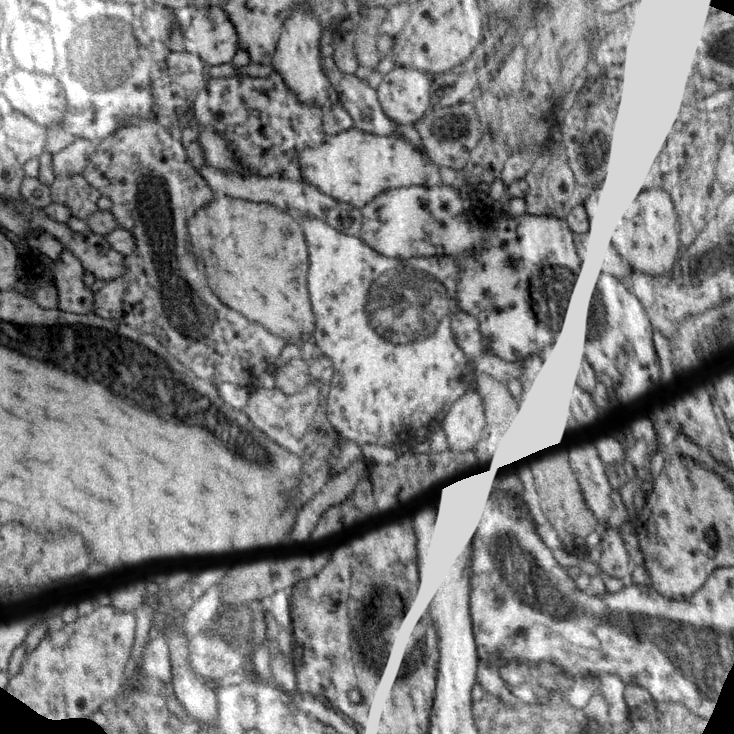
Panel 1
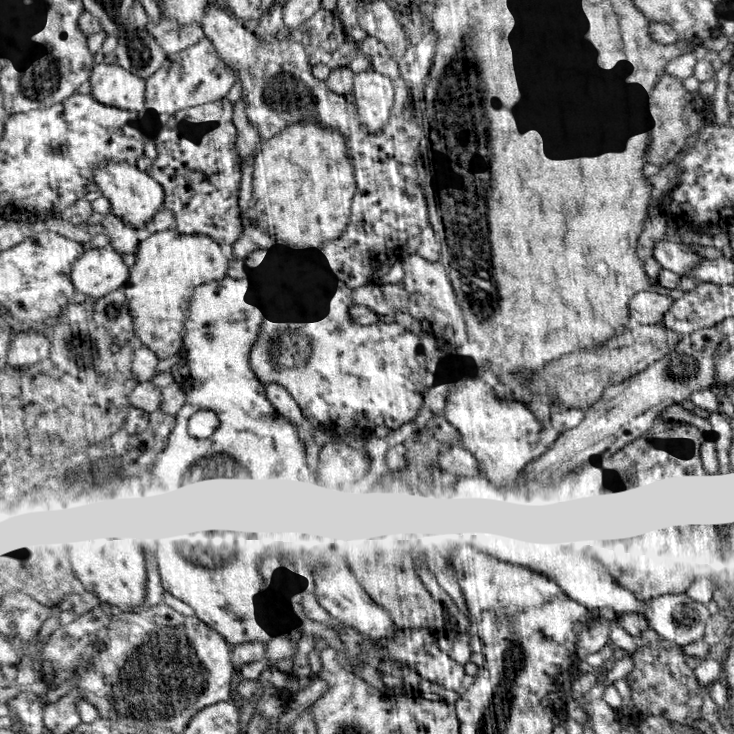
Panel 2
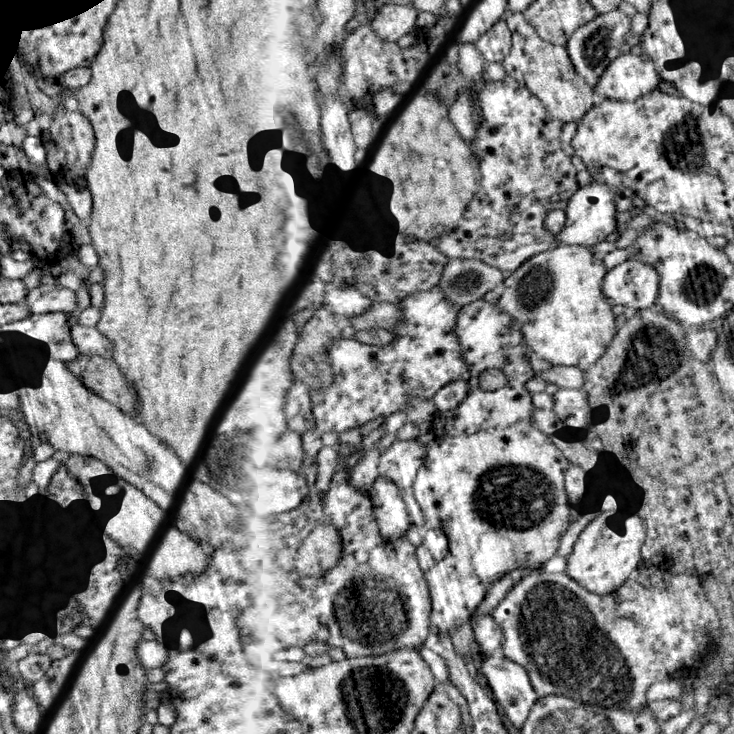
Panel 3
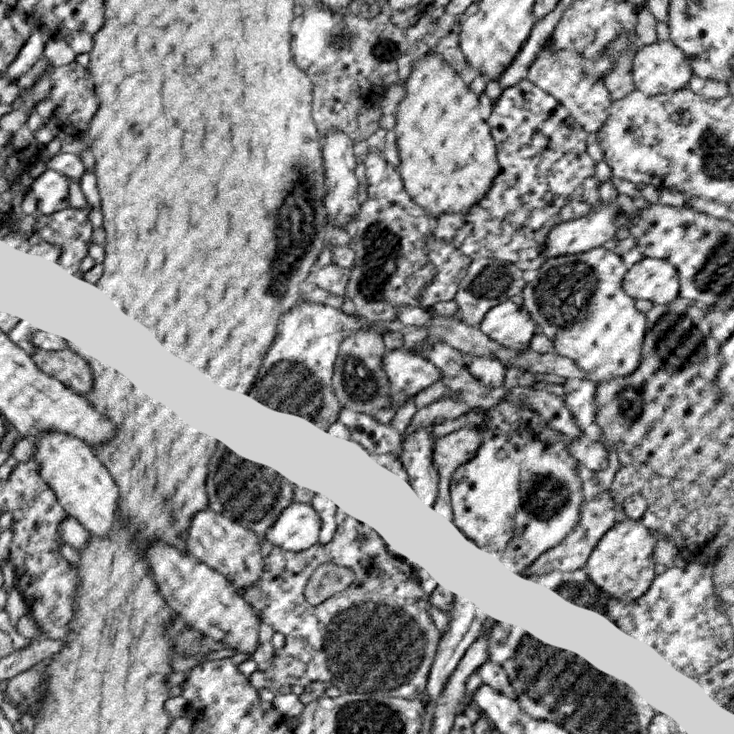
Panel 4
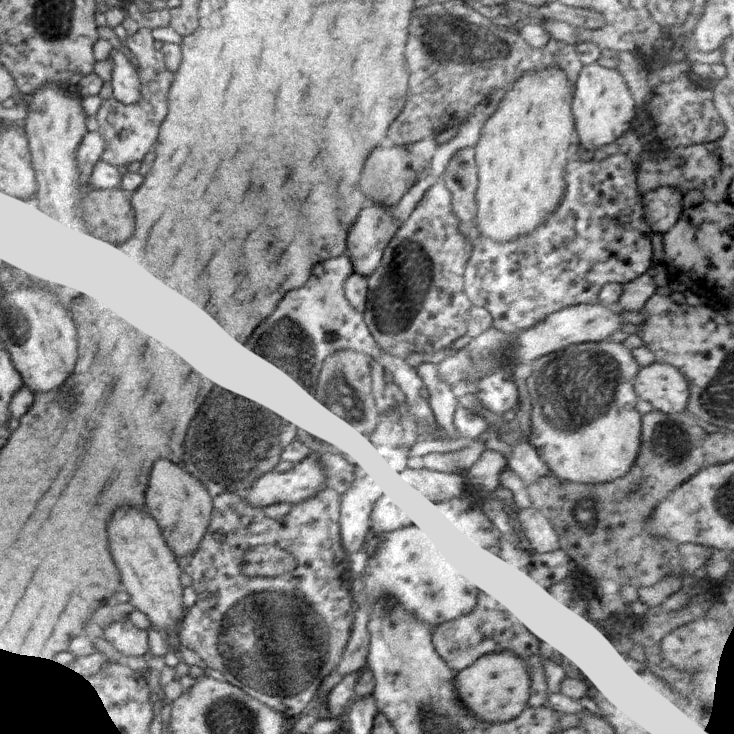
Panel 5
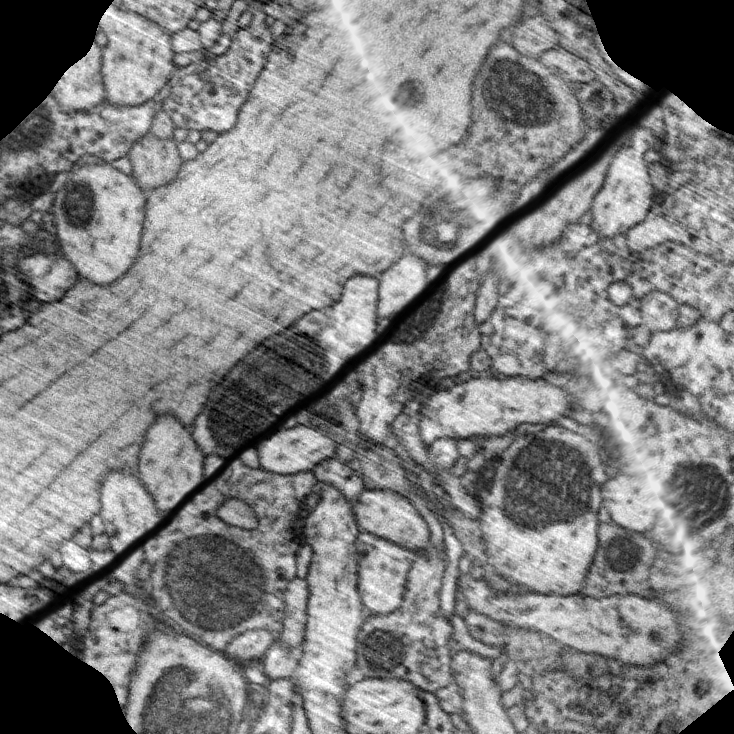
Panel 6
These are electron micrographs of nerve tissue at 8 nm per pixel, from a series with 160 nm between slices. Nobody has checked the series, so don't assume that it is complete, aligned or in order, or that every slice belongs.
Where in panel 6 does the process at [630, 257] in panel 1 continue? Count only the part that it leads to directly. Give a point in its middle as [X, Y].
[389, 712]

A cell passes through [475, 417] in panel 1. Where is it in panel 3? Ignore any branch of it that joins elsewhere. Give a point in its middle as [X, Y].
[399, 463]

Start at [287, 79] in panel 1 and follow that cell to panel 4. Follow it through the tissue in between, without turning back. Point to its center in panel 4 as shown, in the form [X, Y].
[569, 238]

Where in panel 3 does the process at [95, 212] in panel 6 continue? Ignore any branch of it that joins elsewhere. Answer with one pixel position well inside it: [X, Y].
[124, 514]

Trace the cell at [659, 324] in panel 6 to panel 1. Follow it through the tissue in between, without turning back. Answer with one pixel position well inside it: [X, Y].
[177, 81]

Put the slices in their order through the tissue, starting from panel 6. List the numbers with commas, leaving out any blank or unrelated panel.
6, 5, 4, 3, 2, 1

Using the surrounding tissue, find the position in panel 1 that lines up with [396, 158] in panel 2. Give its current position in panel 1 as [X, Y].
[173, 319]

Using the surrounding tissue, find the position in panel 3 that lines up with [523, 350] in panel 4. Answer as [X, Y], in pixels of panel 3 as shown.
[498, 354]

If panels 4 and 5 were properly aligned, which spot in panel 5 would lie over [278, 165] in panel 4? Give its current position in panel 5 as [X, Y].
[350, 147]

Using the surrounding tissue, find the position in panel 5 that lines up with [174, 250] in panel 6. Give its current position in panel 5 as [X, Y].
[115, 323]

